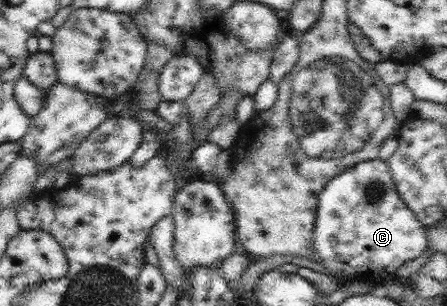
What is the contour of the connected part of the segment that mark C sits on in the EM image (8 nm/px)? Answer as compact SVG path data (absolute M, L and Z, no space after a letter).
M373 158L356 163L343 173L331 178L318 195L313 252L318 262L337 275L354 276L373 286L395 280L395 274L405 262L419 258L427 250L426 229L413 211L400 198L387 162Z

